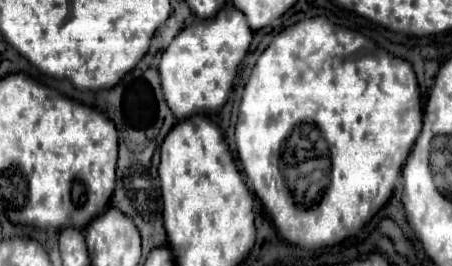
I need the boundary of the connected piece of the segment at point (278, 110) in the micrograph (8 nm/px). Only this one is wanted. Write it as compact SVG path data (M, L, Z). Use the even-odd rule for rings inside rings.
M317 16L279 32L269 48L259 56L245 84L239 106L239 120L235 126L237 154L253 192L265 206L281 238L293 246L317 250L357 236L361 228L387 204L405 164L405 156L409 156L421 132L421 114L423 106L419 86L409 62L377 48L359 32L335 26L325 16ZM299 124L313 124L319 128L331 158L329 188L323 194L321 204L307 210L293 204L293 196L289 196L289 188L285 188L279 168L281 146Z

